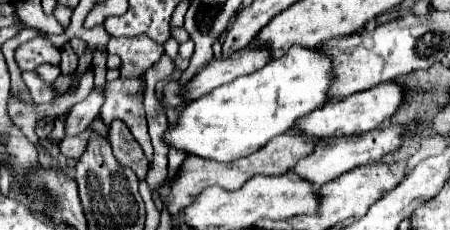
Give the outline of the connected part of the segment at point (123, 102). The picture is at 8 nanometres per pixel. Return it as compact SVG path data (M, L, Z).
M137 77L137 79L125 79L125 81L123 81L123 79L115 79L115 81L107 83L107 87L105 87L105 101L103 101L103 107L101 107L99 117L101 117L101 121L107 125L107 129L111 127L111 121L115 121L115 119L127 121L129 129L131 129L131 131L135 131L135 137L139 139L139 145L143 147L145 157L147 157L147 159L149 159L149 163L151 163L151 159L153 159L153 147L151 147L149 133L147 133L147 121L145 121L145 111L143 111L143 99L141 99L141 93L143 93L143 83L141 83L141 79L139 79L139 77Z

